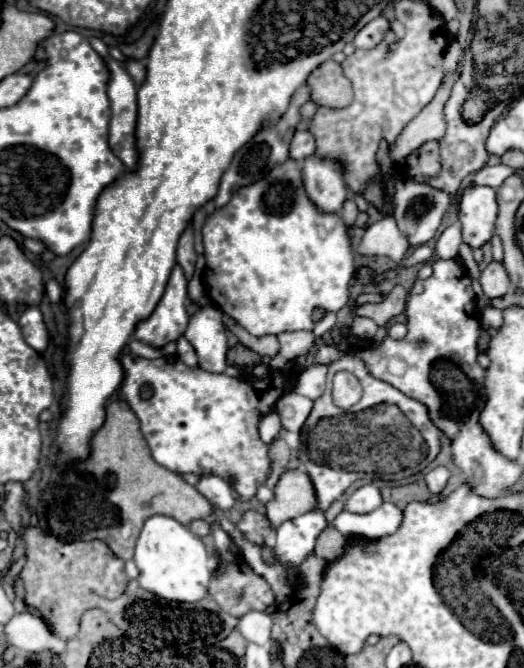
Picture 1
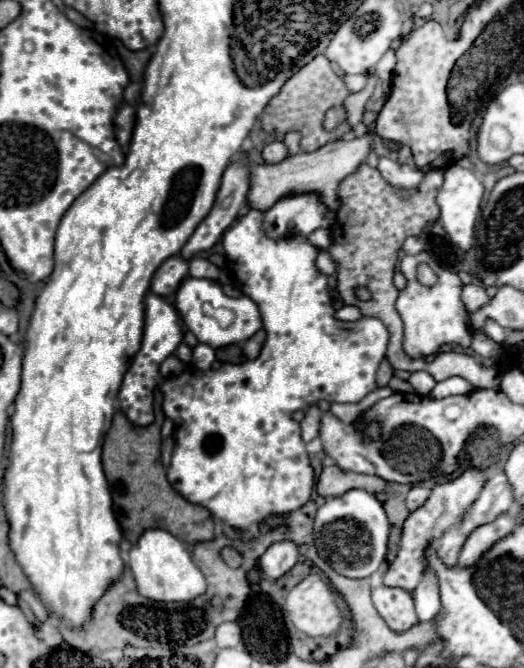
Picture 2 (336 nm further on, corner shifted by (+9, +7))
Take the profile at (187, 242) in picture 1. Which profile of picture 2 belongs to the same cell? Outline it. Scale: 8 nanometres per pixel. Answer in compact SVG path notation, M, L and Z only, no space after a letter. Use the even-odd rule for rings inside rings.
M179 254L167 258L155 272L153 282L151 282L151 292L159 294L159 296L169 296L173 294L179 284L183 282L183 278L189 272L189 260L181 258Z

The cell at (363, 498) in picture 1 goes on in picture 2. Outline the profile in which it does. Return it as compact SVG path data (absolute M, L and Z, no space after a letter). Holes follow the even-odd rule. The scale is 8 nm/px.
M349 490L343 496L327 498L315 514L315 546L319 556L341 576L367 578L387 556L389 520L379 500L365 490Z

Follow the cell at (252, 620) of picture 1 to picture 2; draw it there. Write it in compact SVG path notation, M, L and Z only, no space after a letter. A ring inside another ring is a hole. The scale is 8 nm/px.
M223 622L221 626L217 626L215 632L215 642L219 648L231 648L241 644L241 628L237 622Z

